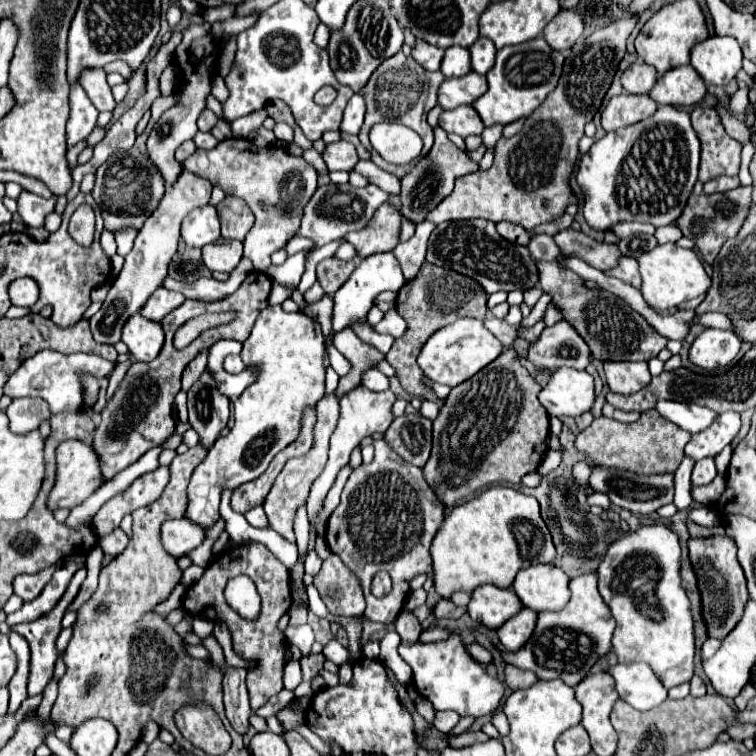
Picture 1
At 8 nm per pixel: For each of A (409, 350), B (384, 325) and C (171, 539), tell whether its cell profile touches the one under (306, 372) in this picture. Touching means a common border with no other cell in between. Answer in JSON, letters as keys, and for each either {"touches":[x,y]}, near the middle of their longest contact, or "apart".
{"A":"apart","B":"apart","C":{"touches":[195,522]}}

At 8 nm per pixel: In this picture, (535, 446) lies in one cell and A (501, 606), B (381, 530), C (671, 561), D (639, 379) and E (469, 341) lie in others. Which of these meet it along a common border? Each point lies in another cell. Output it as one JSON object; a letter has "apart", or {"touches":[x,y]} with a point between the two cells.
{"A":"apart","B":{"touches":[432,489]},"C":"apart","D":"apart","E":{"touches":[479,370]}}

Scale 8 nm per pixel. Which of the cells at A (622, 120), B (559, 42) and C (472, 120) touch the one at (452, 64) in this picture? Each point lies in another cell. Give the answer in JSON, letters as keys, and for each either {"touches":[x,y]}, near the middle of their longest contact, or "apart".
{"A":"apart","B":"apart","C":"apart"}

